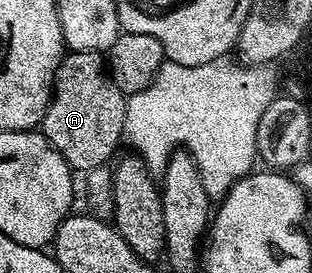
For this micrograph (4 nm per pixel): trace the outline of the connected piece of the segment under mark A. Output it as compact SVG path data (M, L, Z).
M74 50L61 59L57 78L53 82L53 98L41 121L40 133L74 171L94 170L106 165L110 161L108 158L112 159L118 153L117 145L122 145L126 101L127 95L109 75L106 59L102 55Z

